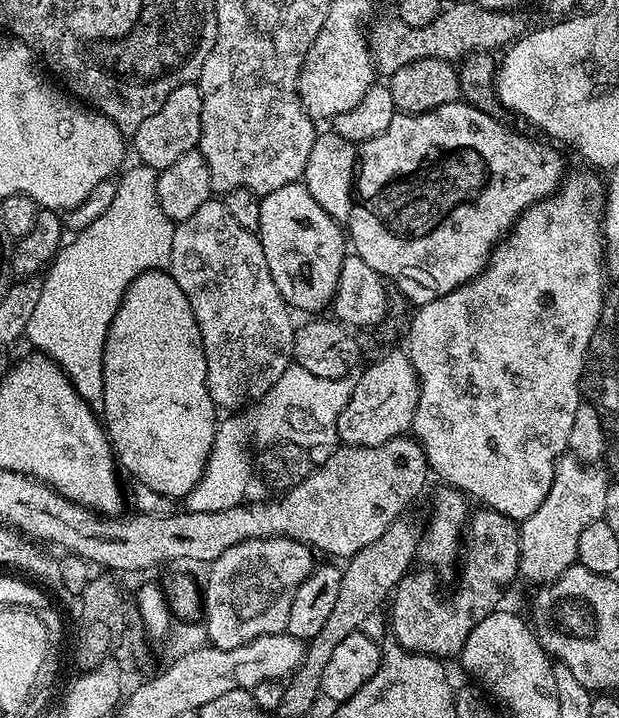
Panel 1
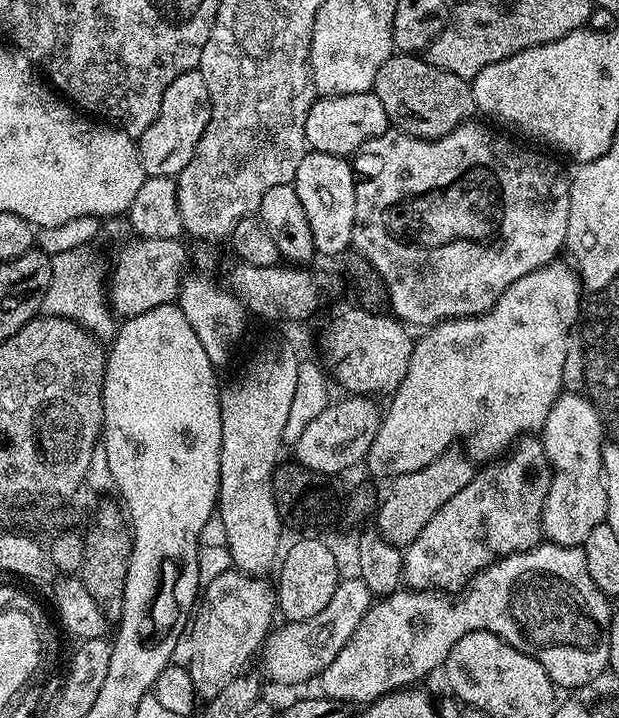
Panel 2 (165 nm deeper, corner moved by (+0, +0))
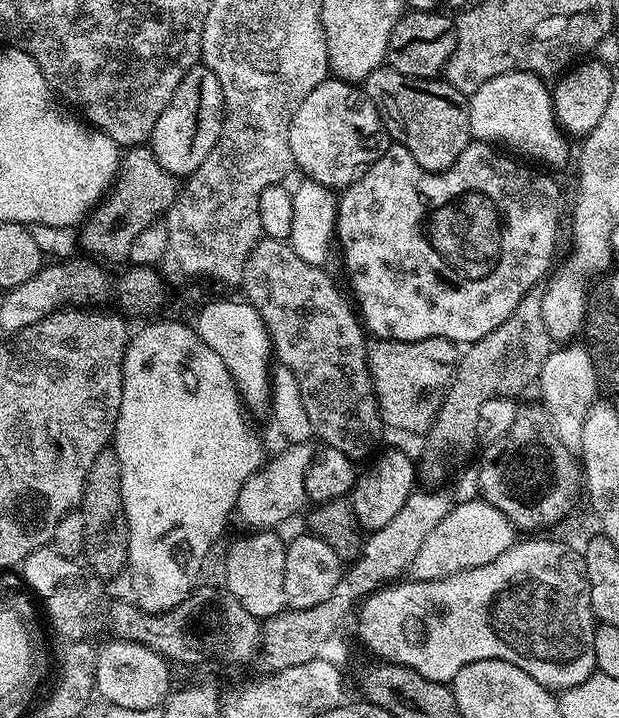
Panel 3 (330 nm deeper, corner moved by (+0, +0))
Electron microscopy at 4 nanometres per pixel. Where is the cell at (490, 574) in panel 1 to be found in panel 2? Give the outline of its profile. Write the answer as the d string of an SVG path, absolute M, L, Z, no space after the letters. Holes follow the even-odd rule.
M529 434L517 440L503 458L481 467L474 479L466 482L466 487L458 490L458 494L454 494L430 522L426 522L426 530L403 549L403 583L418 592L459 594L483 568L489 568L510 554L535 548L542 540L540 519L551 477L552 467L546 458L543 439Z

